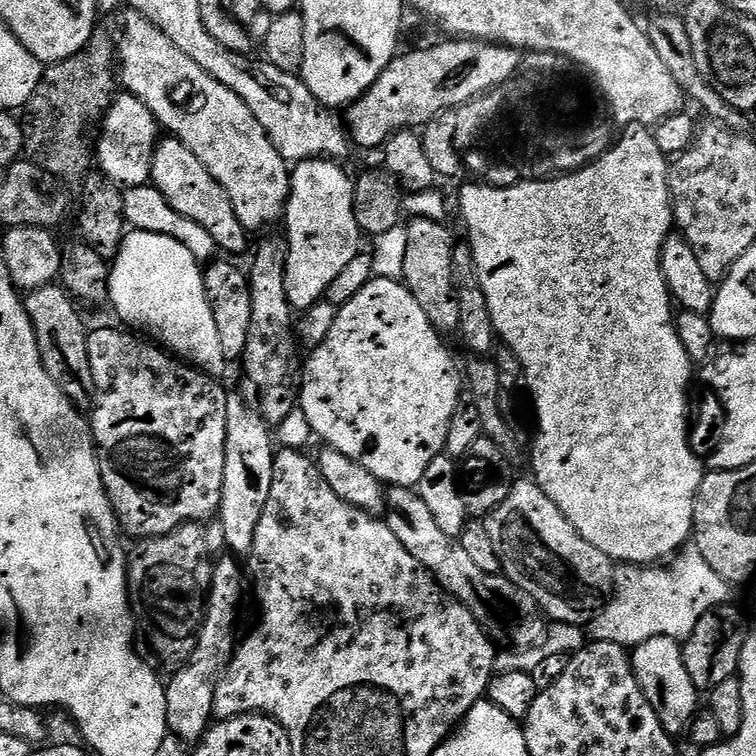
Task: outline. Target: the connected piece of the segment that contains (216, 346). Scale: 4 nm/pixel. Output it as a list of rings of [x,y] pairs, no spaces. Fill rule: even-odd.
[[[129,231],[116,259],[110,264],[108,298],[110,308],[129,324],[125,324],[129,329],[143,334],[149,341],[155,342],[185,364],[205,372],[207,376],[223,377],[226,361],[222,345],[218,342],[218,326],[214,326],[214,310],[204,289],[202,264],[180,242],[162,234]]]

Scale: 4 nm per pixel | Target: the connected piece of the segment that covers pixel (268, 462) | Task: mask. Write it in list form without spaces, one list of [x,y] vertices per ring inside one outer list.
[[[236,394],[229,395],[226,402],[226,474],[222,474],[222,502],[218,521],[220,520],[220,532],[228,543],[227,551],[237,557],[247,557],[251,553],[256,527],[262,518],[262,510],[266,510],[266,498],[270,498],[270,486],[274,482],[274,447],[272,448],[272,436],[268,432],[271,432],[270,425],[253,405],[251,408]]]

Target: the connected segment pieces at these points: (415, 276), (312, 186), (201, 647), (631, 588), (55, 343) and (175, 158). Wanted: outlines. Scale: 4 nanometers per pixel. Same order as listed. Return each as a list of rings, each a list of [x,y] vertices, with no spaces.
[[[409,219],[405,232],[407,239],[406,258],[402,270],[402,283],[414,294],[418,306],[422,306],[426,318],[437,332],[455,333],[458,329],[458,302],[456,301],[456,273],[452,260],[452,232],[447,223],[439,220]]]
[[[332,158],[301,160],[290,172],[292,191],[288,193],[282,227],[288,242],[286,298],[296,310],[314,307],[323,301],[334,278],[362,252],[362,233],[352,205],[354,180],[336,164],[339,163]]]
[[[224,554],[213,568],[211,565],[204,624],[200,628],[194,654],[190,654],[187,662],[171,673],[172,681],[167,681],[164,690],[169,733],[185,742],[199,741],[213,723],[214,690],[236,653],[236,627],[240,624],[240,603],[244,600],[246,576],[245,573],[244,576],[240,573],[240,568],[235,562],[237,563],[231,555]]]
[[[695,550],[681,551],[663,566],[620,566],[614,572],[610,599],[591,621],[590,636],[592,640],[625,646],[635,646],[659,636],[683,642],[694,634],[694,626],[698,626],[702,614],[714,606],[729,603],[728,592],[729,584],[714,574],[710,562]]]
[[[59,283],[47,284],[23,297],[26,314],[32,319],[36,331],[36,345],[42,366],[58,385],[58,390],[70,398],[76,408],[88,410],[93,407],[96,391],[94,374],[90,374],[89,329],[84,328],[77,301],[69,296]]]
[[[164,138],[157,143],[156,153],[152,159],[151,183],[165,196],[166,202],[178,214],[193,219],[202,226],[210,237],[214,238],[221,253],[232,258],[240,258],[236,256],[249,251],[249,233],[242,226],[242,222],[238,222],[238,214],[234,214],[234,206],[226,190],[222,190],[222,186],[214,182],[214,174],[210,174],[210,170],[206,170],[206,166],[202,166],[202,162],[194,158],[194,154],[190,154],[190,150],[183,142],[175,138]]]

